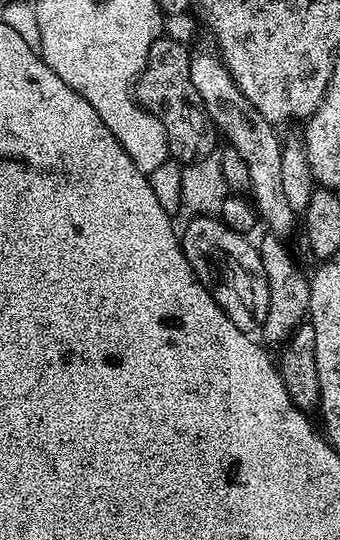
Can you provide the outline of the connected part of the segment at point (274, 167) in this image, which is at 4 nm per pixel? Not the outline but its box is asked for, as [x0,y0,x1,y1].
[190,49,298,236]

